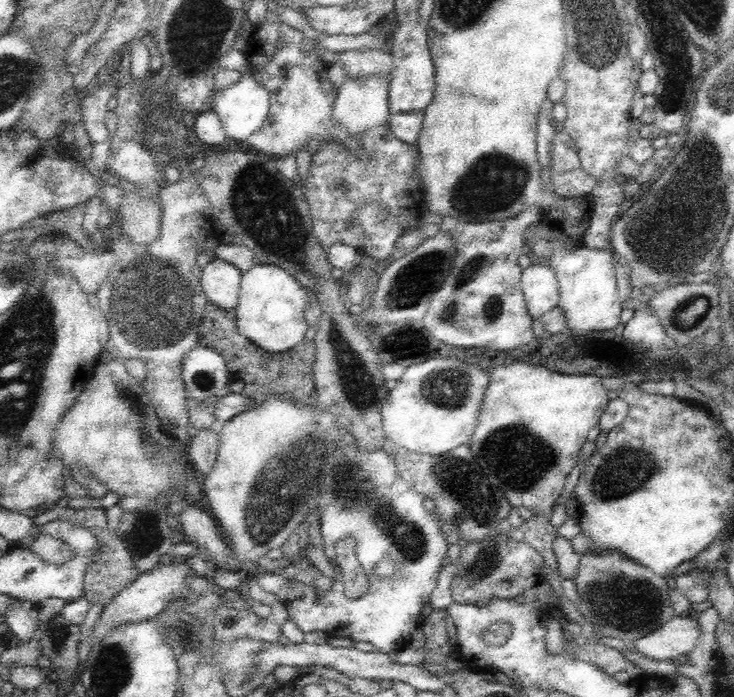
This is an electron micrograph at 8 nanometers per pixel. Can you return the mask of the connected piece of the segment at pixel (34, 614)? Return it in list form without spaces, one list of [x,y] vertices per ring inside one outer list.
[[[13,599],[13,606],[6,610],[5,617],[5,623],[19,640],[26,642],[37,637],[38,606],[26,600]]]

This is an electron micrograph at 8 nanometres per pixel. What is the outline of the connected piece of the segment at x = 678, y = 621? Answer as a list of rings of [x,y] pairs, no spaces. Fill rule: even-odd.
[[[692,613],[672,617],[654,632],[636,640],[631,649],[654,660],[673,660],[696,646],[699,630],[700,625]]]

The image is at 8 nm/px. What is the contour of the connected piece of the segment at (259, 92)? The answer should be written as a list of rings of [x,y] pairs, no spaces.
[[[242,74],[241,79],[222,90],[215,90],[214,111],[222,122],[225,135],[234,140],[246,140],[263,126],[270,108],[270,93],[256,79],[254,74]]]

